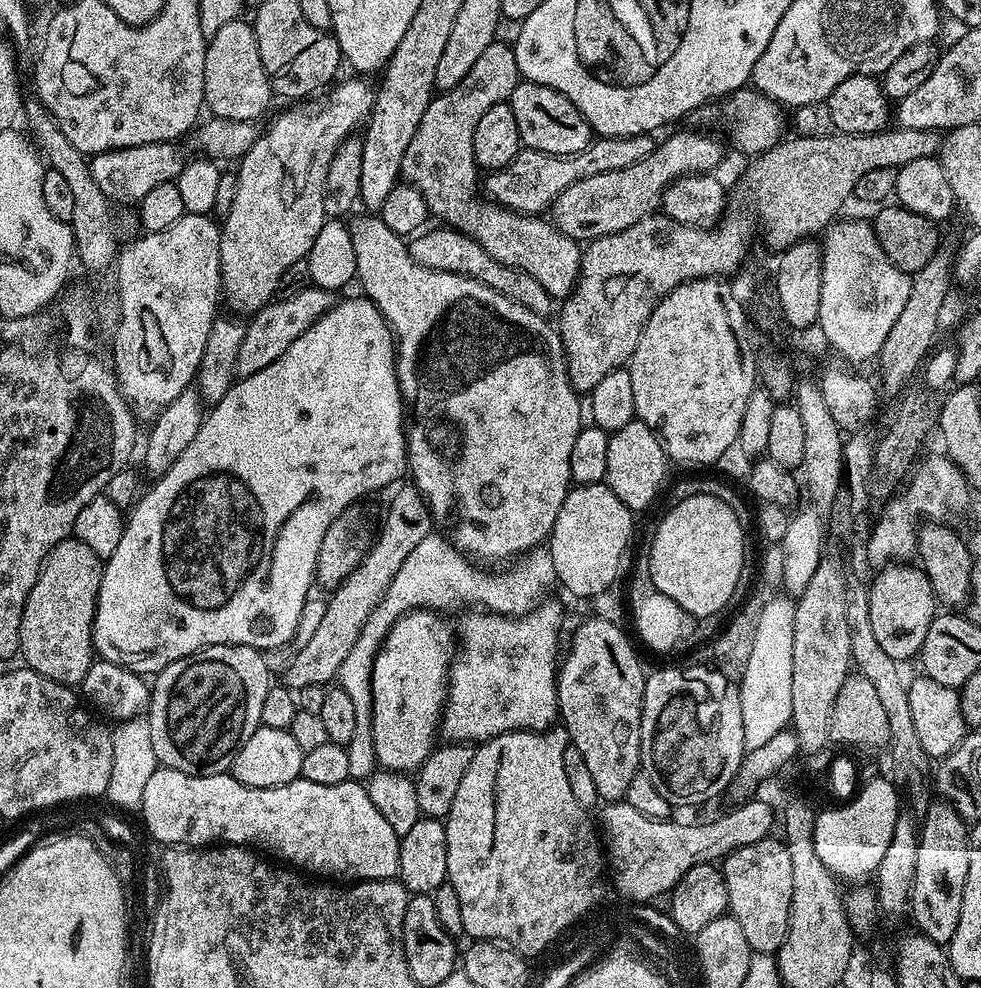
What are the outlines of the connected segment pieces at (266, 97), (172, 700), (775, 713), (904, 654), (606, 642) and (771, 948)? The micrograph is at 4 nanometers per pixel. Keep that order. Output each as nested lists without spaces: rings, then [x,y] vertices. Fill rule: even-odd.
[[[244,18],[226,22],[207,41],[206,70],[204,71],[204,103],[213,117],[225,120],[259,121],[259,116],[274,100],[272,83],[258,54],[258,38],[251,23]]]
[[[212,644],[210,647],[202,648],[189,656],[170,663],[168,667],[164,667],[155,675],[153,679],[155,682],[152,682],[150,688],[146,715],[150,726],[150,746],[154,746],[156,759],[163,767],[182,770],[186,774],[194,774],[195,776],[219,776],[231,769],[234,758],[241,746],[246,742],[246,738],[250,738],[250,734],[254,734],[254,730],[261,727],[262,705],[267,690],[272,685],[268,666],[263,656],[265,655],[259,649],[248,647],[245,644]]]
[[[768,602],[762,610],[758,621],[757,632],[754,634],[754,646],[750,650],[750,662],[746,662],[746,670],[738,678],[740,701],[742,702],[742,738],[745,749],[757,748],[770,742],[774,734],[785,731],[792,723],[791,699],[793,687],[791,675],[794,669],[794,618],[793,605],[774,604]]]
[[[892,562],[881,567],[868,584],[870,625],[884,653],[897,662],[915,659],[926,642],[926,630],[938,614],[938,601],[923,567],[912,562]]]
[[[584,620],[572,638],[572,649],[569,650],[568,657],[566,652],[558,668],[558,714],[568,726],[566,735],[571,747],[576,748],[578,754],[582,754],[582,762],[586,762],[586,768],[594,777],[594,786],[598,786],[601,801],[620,802],[627,797],[630,784],[641,771],[640,727],[646,668],[640,665],[627,634],[612,620]]]
[[[772,839],[743,844],[722,860],[730,915],[736,919],[738,926],[742,926],[742,934],[746,934],[746,942],[756,954],[776,954],[779,951],[788,936],[791,918],[793,863],[787,844]]]

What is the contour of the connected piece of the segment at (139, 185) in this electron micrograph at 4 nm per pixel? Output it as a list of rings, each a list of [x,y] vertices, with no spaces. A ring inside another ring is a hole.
[[[154,142],[146,146],[115,148],[109,152],[95,153],[90,160],[93,180],[102,194],[111,201],[139,202],[146,194],[150,194],[150,190],[154,190],[154,186],[166,180],[175,181],[179,176],[186,163],[186,156],[180,153],[180,146],[176,142]]]

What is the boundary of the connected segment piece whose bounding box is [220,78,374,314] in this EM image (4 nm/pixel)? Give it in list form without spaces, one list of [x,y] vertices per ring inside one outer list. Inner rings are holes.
[[[341,79],[331,89],[333,92],[329,94],[328,101],[317,108],[296,108],[293,112],[282,113],[268,129],[265,127],[261,131],[254,146],[250,146],[250,150],[240,157],[236,172],[238,190],[234,194],[234,206],[230,206],[228,215],[223,217],[220,230],[222,300],[234,311],[255,314],[265,308],[276,296],[276,287],[282,274],[286,274],[286,270],[290,270],[294,262],[305,259],[310,246],[314,246],[314,238],[318,238],[318,230],[322,230],[326,219],[326,174],[330,170],[336,147],[353,135],[356,127],[359,129],[367,121],[372,110],[373,85],[364,81],[367,79],[356,79],[360,80]]]

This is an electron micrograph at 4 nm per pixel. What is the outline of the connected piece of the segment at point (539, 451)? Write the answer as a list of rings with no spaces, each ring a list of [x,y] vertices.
[[[364,214],[368,216],[353,215],[347,221],[350,238],[354,238],[354,254],[358,258],[356,274],[358,284],[361,284],[363,293],[369,300],[373,300],[378,310],[384,315],[393,329],[404,328],[398,332],[398,348],[404,352],[412,352],[420,347],[420,373],[416,376],[416,421],[411,421],[408,432],[409,445],[416,448],[418,444],[436,444],[440,452],[409,451],[410,476],[413,476],[414,487],[426,501],[433,513],[448,512],[455,506],[466,519],[480,528],[485,528],[496,539],[496,544],[504,552],[527,553],[529,549],[537,547],[541,542],[547,541],[549,532],[554,526],[554,518],[558,518],[558,510],[566,498],[566,494],[573,487],[574,481],[570,472],[570,454],[578,438],[582,421],[580,418],[581,397],[568,380],[568,366],[564,359],[564,347],[560,342],[560,333],[552,328],[543,316],[535,316],[528,308],[515,304],[510,298],[490,290],[477,280],[471,280],[458,274],[438,272],[423,268],[412,263],[412,255],[408,253],[408,244],[405,237],[399,236],[383,222],[379,214]]]

